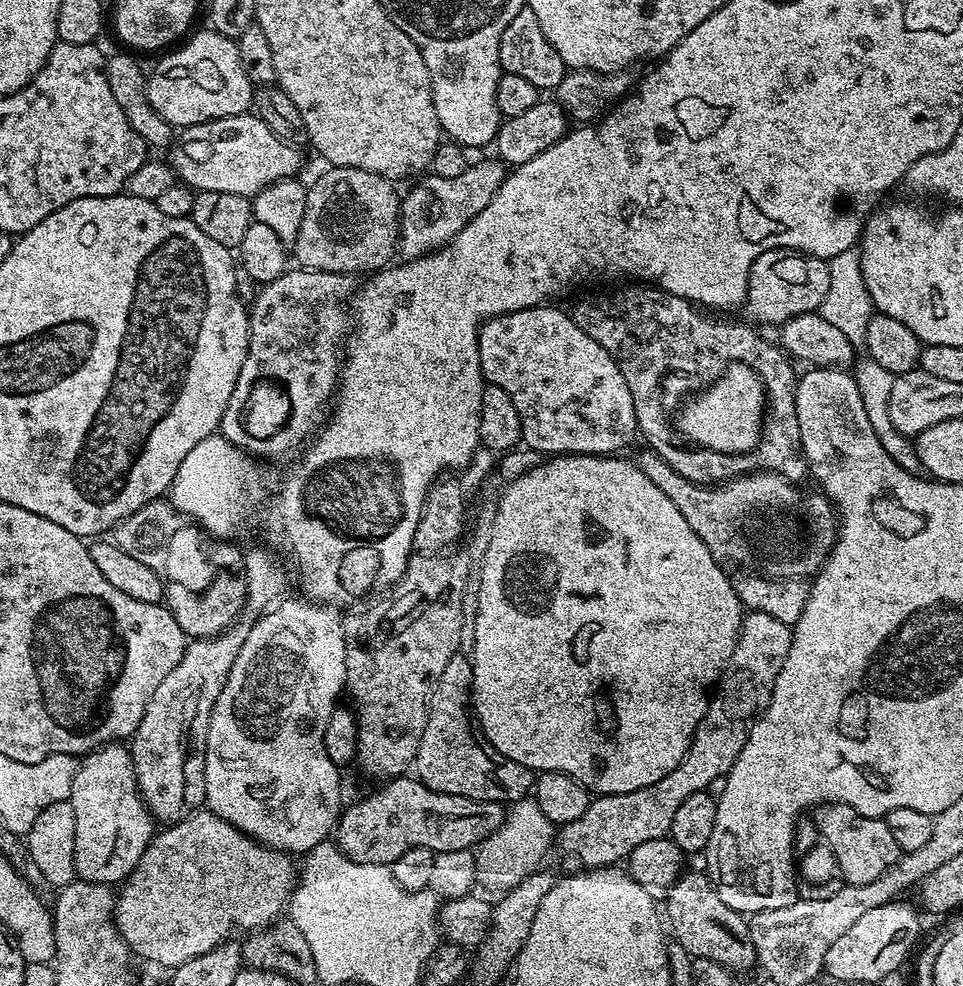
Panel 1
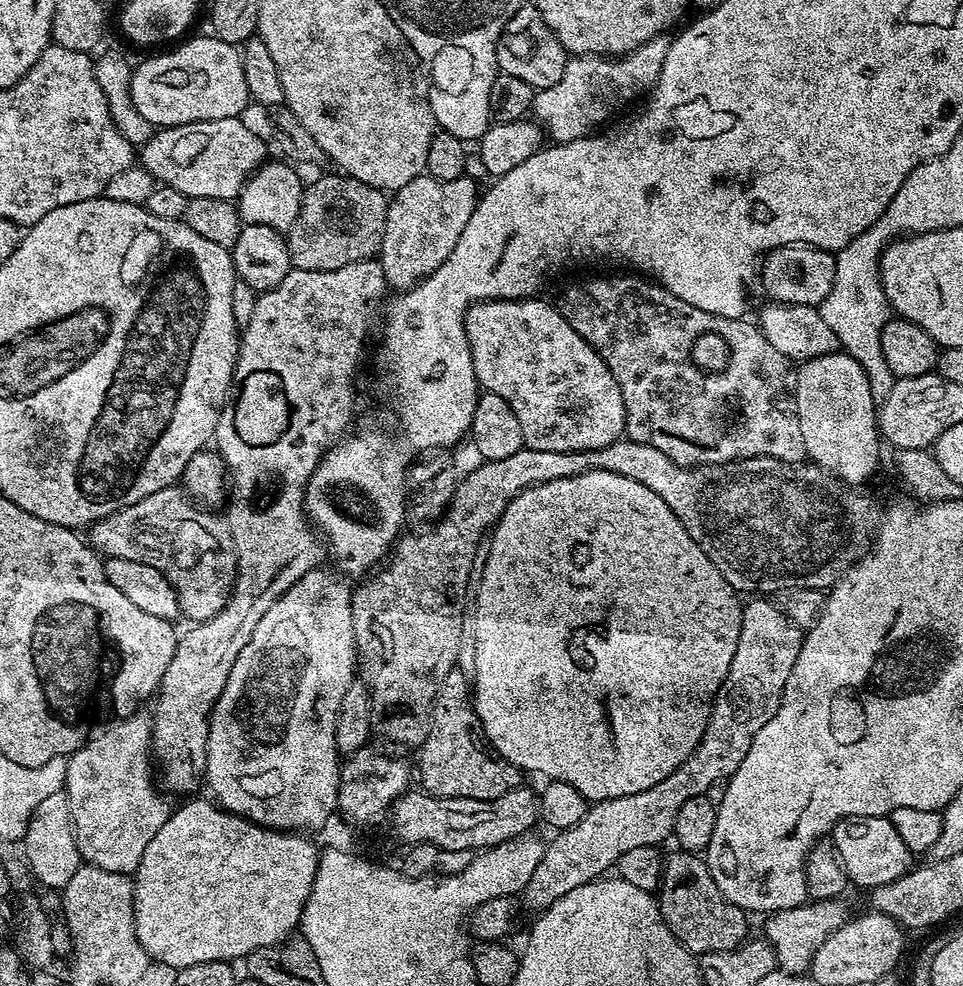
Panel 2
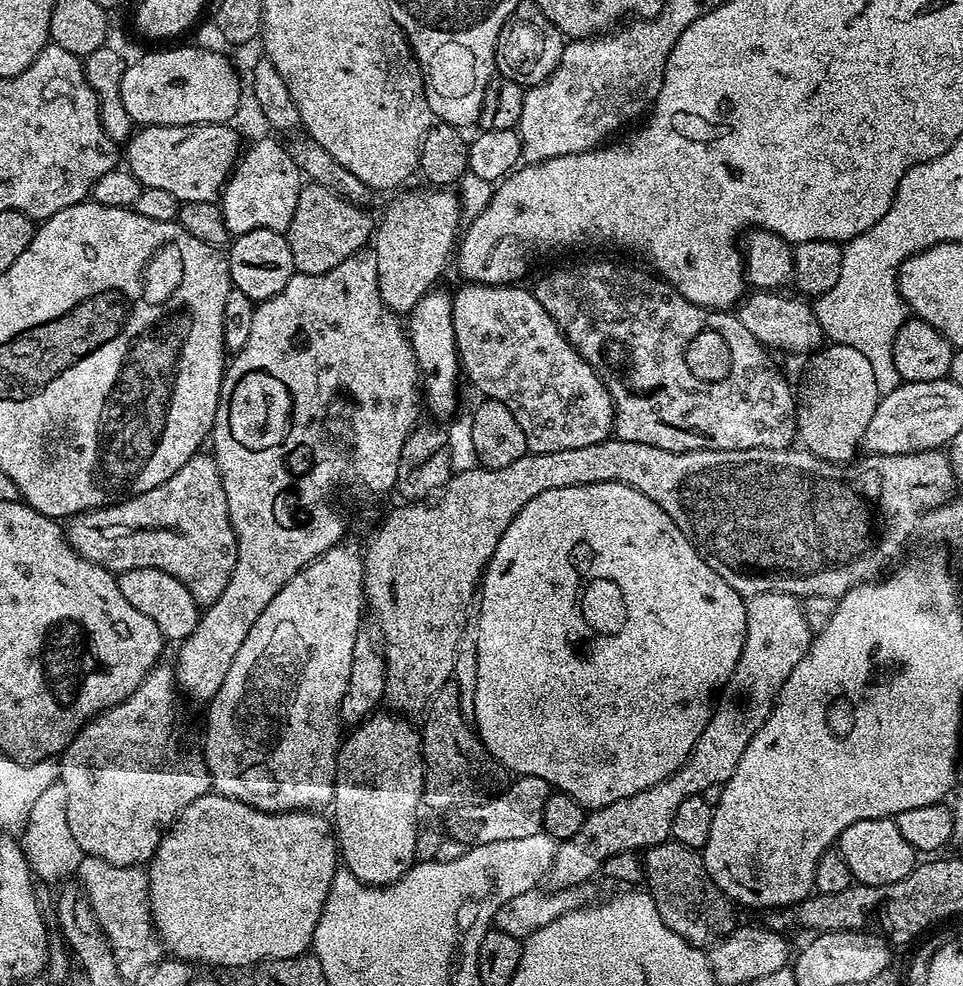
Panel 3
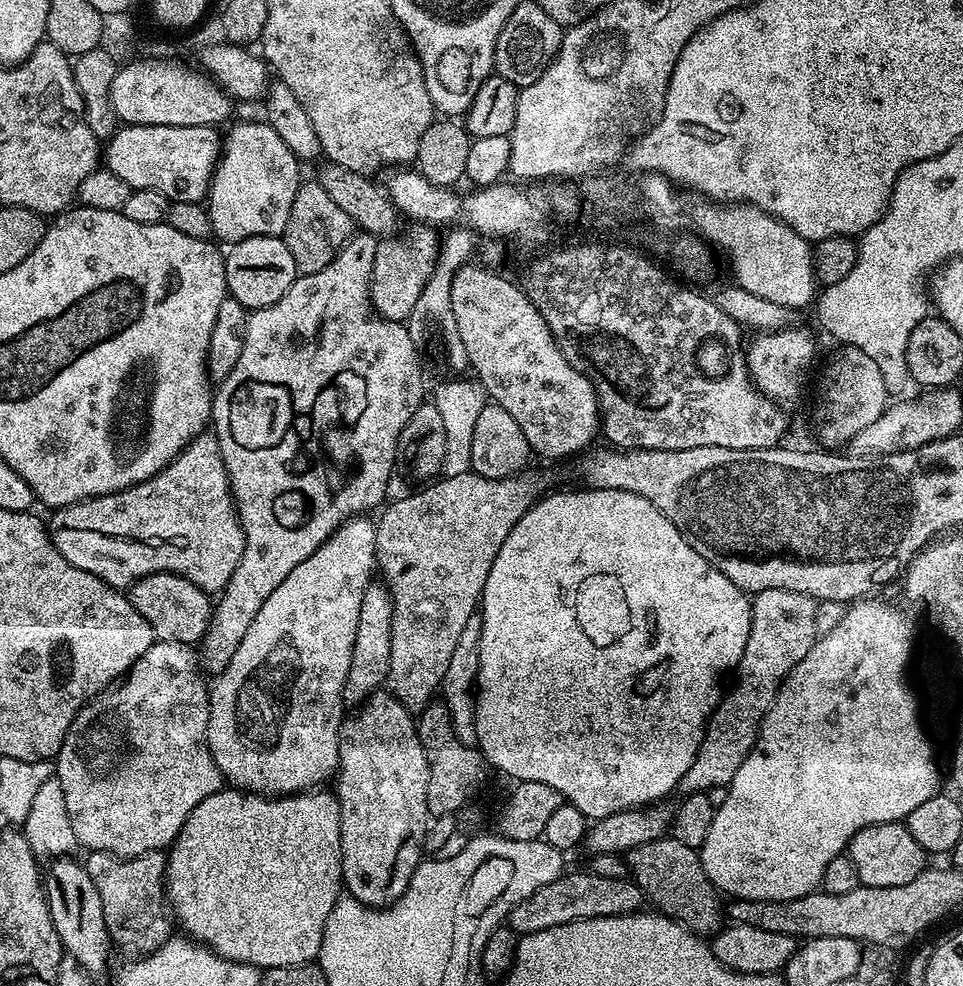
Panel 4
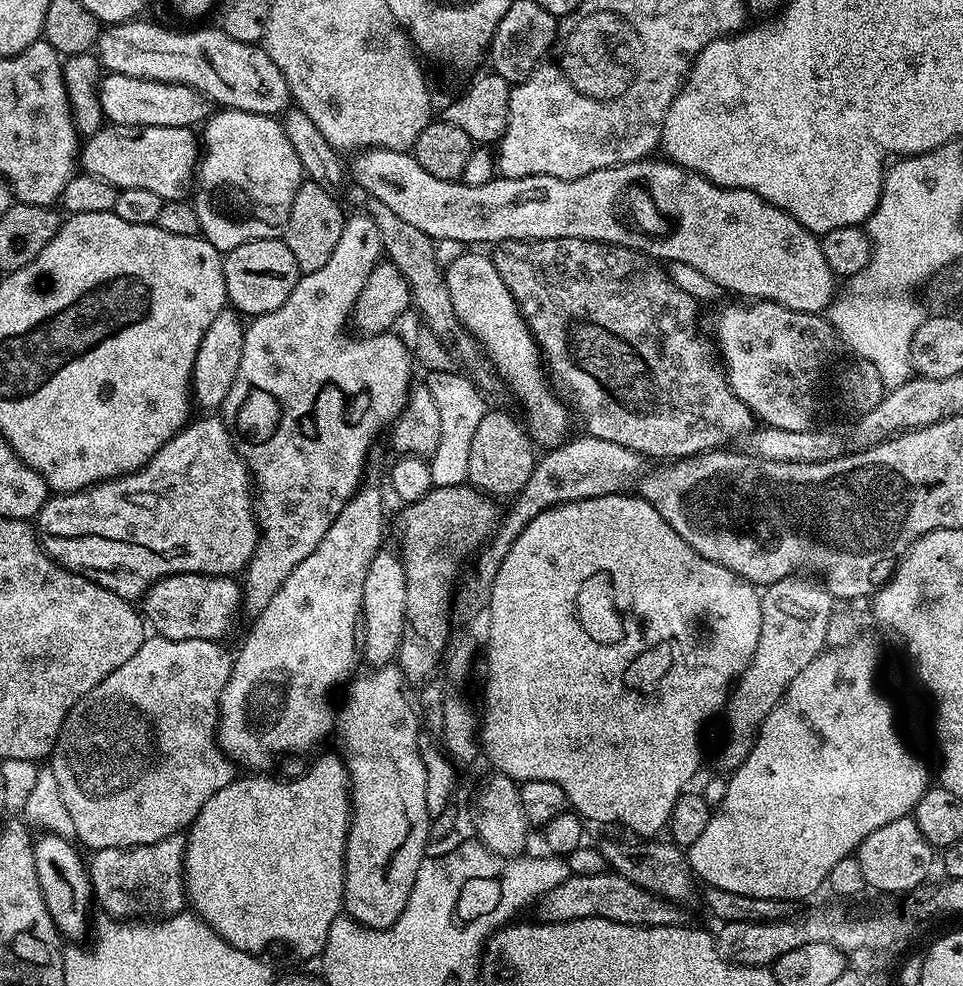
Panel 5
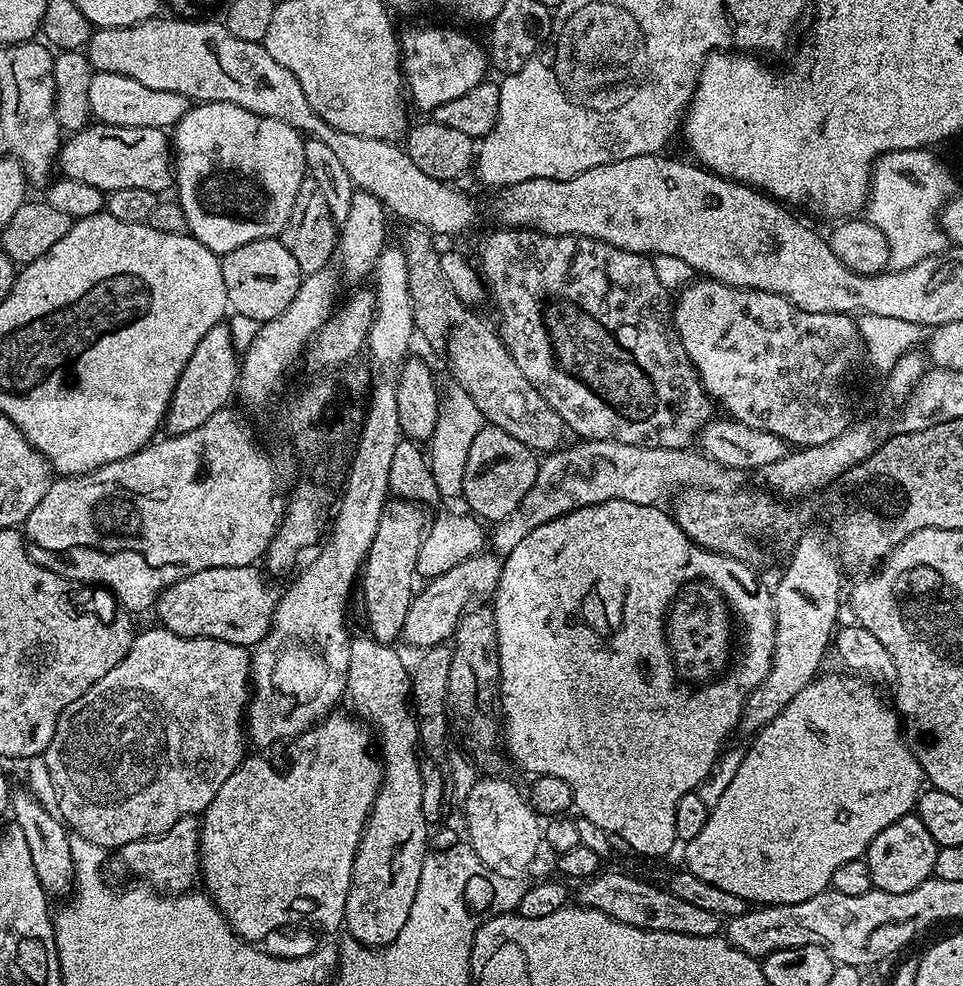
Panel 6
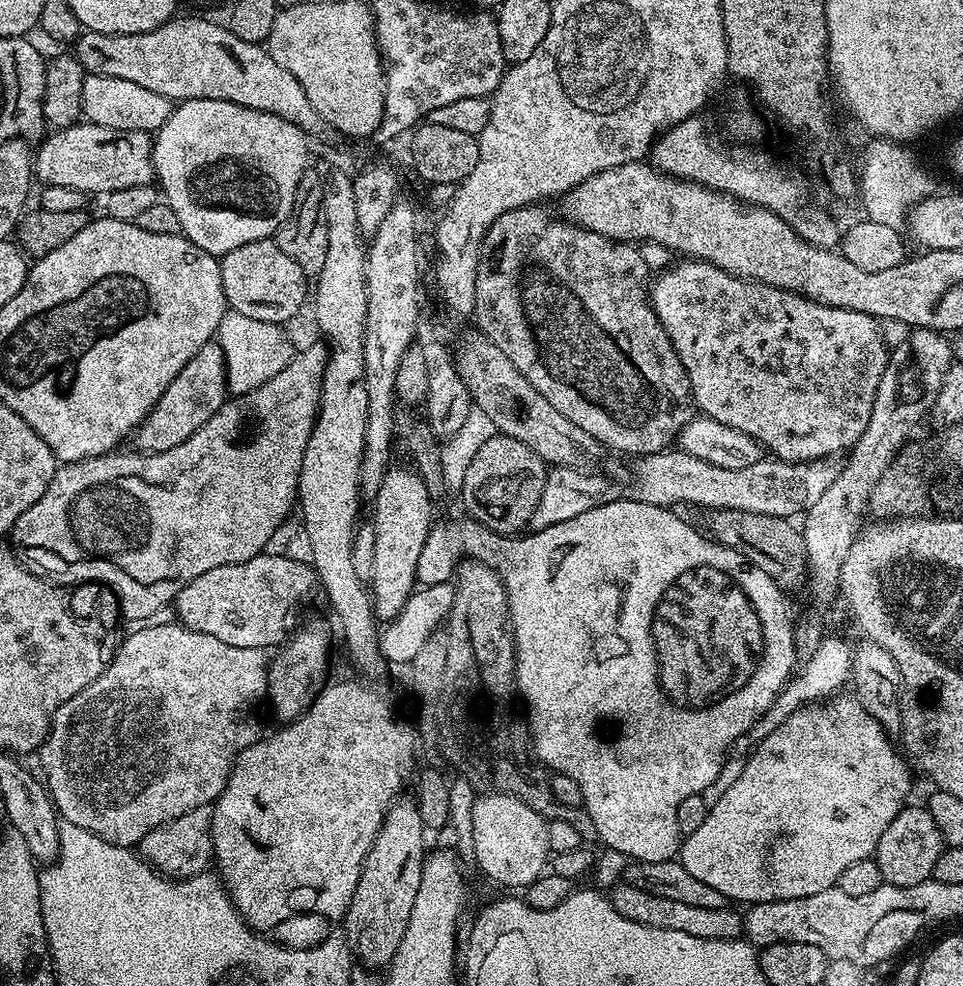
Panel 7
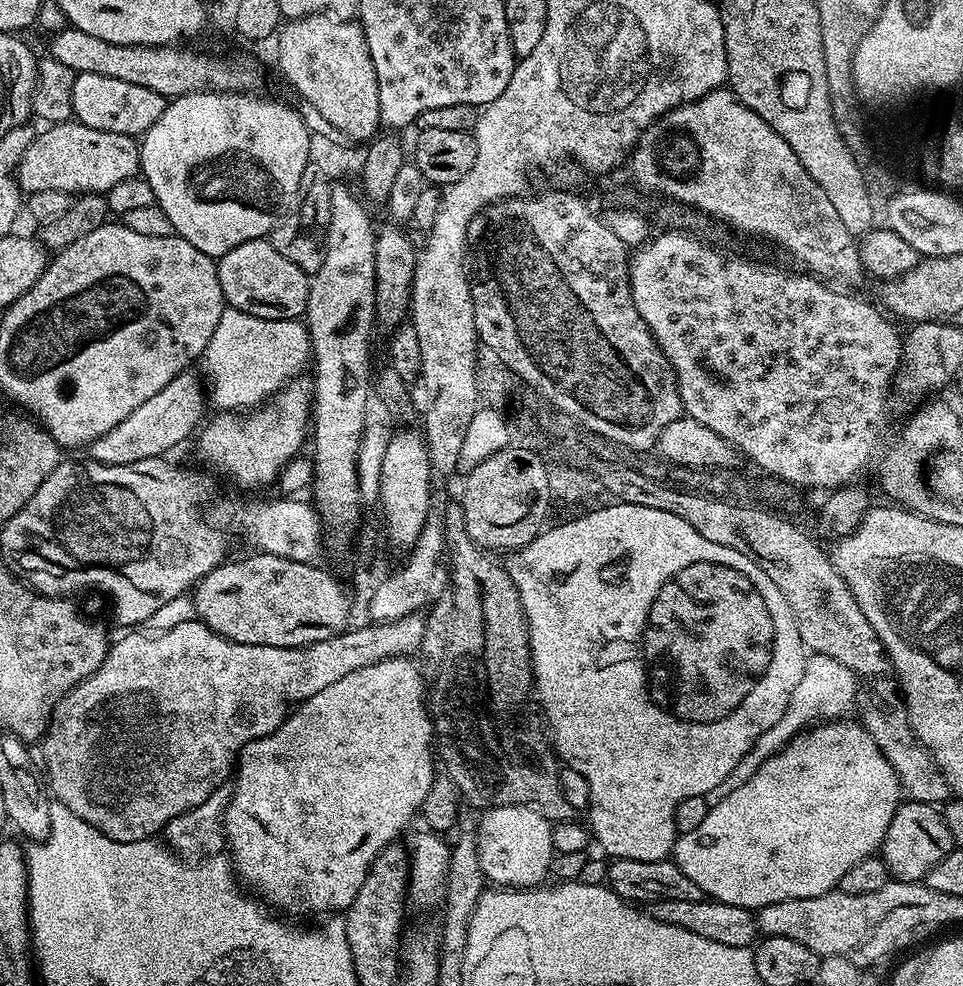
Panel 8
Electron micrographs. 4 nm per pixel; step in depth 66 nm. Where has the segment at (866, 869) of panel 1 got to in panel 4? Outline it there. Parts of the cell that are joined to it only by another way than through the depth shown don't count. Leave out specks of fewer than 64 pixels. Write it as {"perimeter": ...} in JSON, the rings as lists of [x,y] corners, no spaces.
{"perimeter":[[[904,822],[875,824],[858,830],[858,834],[854,834],[848,843],[846,855],[854,862],[854,870],[858,870],[860,883],[866,888],[906,886],[906,882],[911,882],[924,872],[930,860],[929,853],[918,846],[914,834],[910,834]]]}

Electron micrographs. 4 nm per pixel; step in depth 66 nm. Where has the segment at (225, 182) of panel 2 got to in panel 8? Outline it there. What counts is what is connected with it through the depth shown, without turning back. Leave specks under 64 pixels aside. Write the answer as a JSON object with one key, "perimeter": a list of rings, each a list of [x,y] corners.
{"perimeter":[[[70,119],[65,124],[45,127],[26,146],[22,162],[16,167],[21,193],[62,190],[73,194],[107,194],[118,182],[140,172],[140,145],[137,137],[94,130]]]}

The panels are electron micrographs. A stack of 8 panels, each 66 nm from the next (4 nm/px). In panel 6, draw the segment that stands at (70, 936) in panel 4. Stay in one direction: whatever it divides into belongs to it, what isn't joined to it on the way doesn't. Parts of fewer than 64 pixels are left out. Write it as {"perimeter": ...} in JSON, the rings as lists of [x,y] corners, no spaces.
{"perimeter":[[[21,790],[13,791],[10,796],[10,816],[26,834],[27,848],[34,862],[38,881],[46,893],[53,897],[67,897],[73,891],[76,883],[74,858],[70,854],[70,832],[63,820],[55,812],[51,812],[35,797],[33,792]]]}

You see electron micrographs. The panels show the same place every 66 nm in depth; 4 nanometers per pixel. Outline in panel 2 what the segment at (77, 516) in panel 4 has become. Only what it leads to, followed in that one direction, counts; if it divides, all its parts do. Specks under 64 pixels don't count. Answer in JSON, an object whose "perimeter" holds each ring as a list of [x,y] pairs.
{"perimeter":[[[183,487],[163,488],[158,494],[150,494],[150,498],[142,498],[142,502],[134,502],[134,506],[126,506],[126,510],[118,510],[91,525],[90,544],[101,557],[130,558],[130,562],[146,562],[146,566],[154,566],[154,570],[161,572],[174,586],[180,611],[185,617],[189,616],[189,621],[209,620],[226,606],[236,581],[236,544],[228,532],[227,523],[212,512],[215,511],[193,503]]]}

